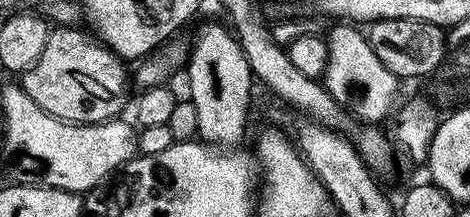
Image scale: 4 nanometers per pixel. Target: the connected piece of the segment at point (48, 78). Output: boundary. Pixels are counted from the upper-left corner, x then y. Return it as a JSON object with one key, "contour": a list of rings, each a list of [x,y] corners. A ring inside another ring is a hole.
{"contour":[[[53,26],[35,62],[21,74],[20,84],[48,115],[71,123],[102,123],[122,113],[126,101],[125,64],[95,36],[78,28]]]}

